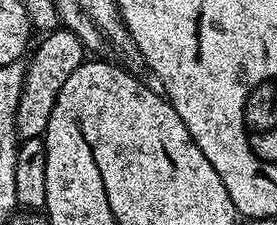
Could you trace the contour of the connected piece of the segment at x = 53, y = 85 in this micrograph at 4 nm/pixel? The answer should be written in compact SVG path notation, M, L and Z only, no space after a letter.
M58 27L46 32L37 50L32 50L33 59L27 63L25 82L17 108L17 136L21 139L40 137L45 132L51 119L51 107L55 107L55 99L59 99L59 90L67 83L71 71L86 60L87 52L80 39L71 30Z

